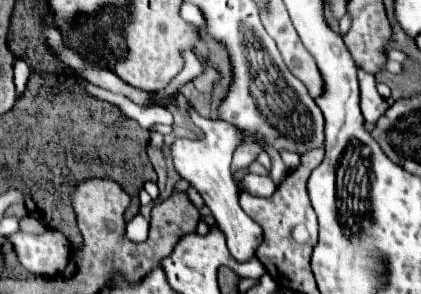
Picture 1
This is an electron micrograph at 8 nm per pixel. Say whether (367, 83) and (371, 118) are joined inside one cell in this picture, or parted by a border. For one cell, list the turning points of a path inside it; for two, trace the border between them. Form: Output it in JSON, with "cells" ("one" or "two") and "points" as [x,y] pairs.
{"cells":"one","points":[[367,103]]}

